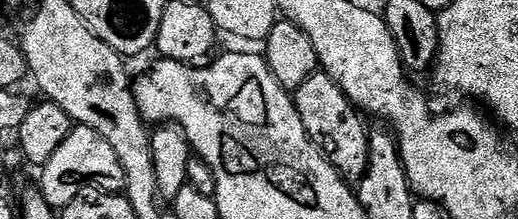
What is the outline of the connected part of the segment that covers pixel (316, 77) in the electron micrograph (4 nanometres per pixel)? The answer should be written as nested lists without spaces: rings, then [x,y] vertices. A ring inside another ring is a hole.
[[[318,72],[303,80],[301,87],[292,95],[292,100],[299,112],[299,120],[303,120],[303,128],[307,128],[307,136],[320,148],[338,174],[350,183],[360,182],[369,163],[370,131],[365,130],[366,119],[362,111],[354,106],[343,88],[339,88],[331,76]]]

